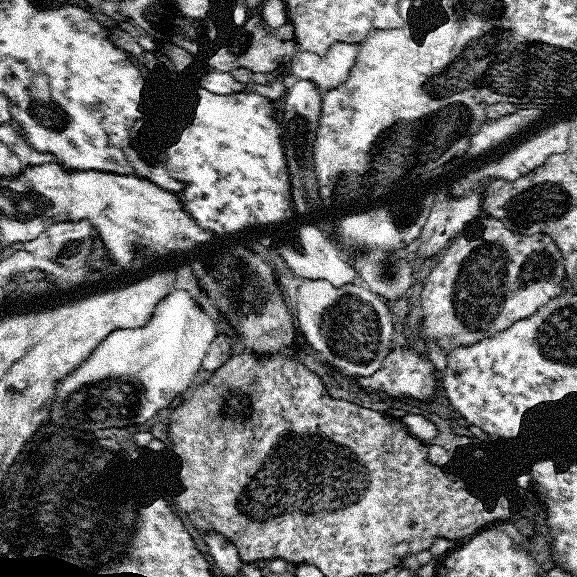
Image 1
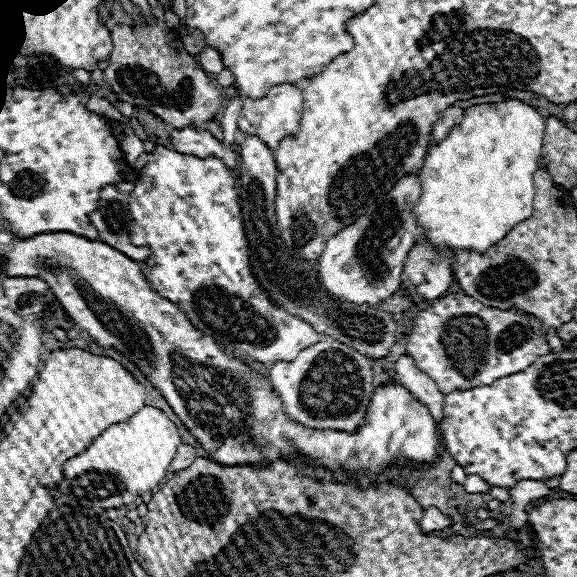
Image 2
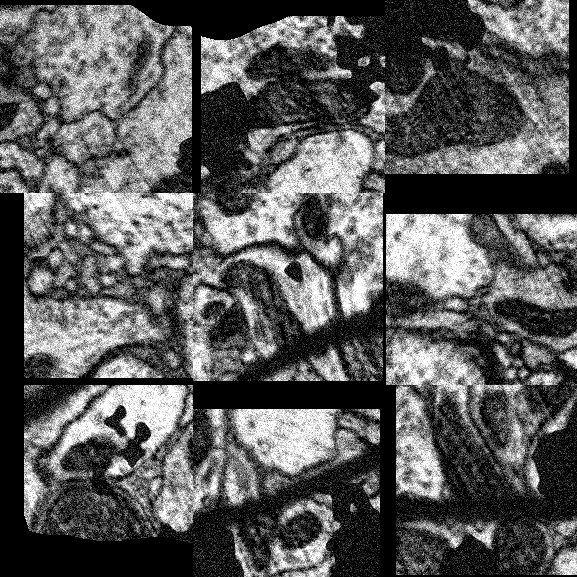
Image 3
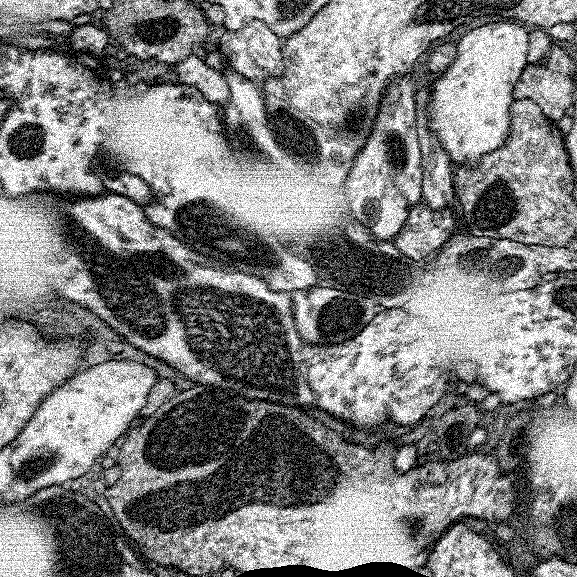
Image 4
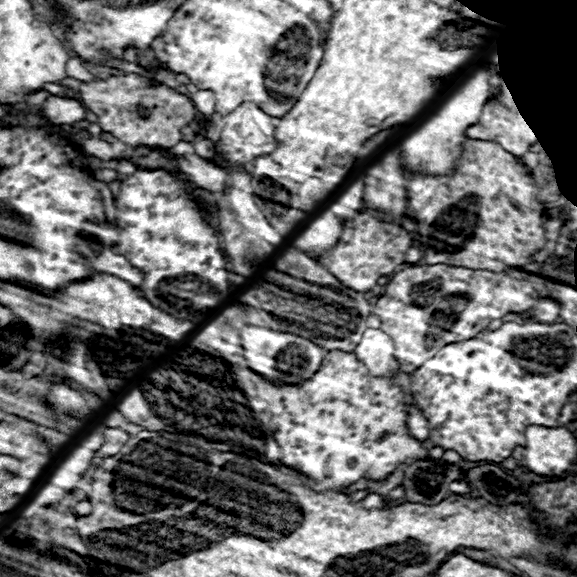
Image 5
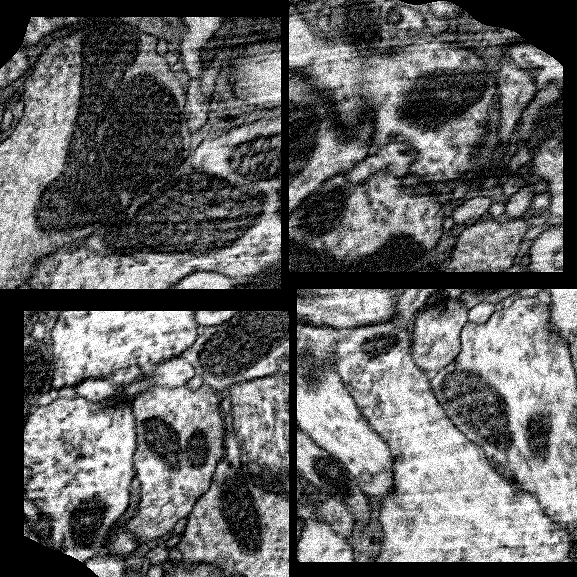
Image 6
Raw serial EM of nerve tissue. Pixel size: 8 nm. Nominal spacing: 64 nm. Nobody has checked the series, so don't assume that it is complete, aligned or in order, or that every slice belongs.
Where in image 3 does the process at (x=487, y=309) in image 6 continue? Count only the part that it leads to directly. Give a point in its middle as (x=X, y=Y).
(x=51, y=106)

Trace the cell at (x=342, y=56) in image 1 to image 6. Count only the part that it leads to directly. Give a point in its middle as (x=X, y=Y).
(x=436, y=332)

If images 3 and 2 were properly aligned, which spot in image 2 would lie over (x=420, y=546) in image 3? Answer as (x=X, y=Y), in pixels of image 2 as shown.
(x=226, y=383)

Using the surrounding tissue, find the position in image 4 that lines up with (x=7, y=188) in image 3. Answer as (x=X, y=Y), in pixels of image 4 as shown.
(x=195, y=103)

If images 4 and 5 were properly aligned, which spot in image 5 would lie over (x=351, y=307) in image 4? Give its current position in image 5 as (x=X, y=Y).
(x=302, y=352)

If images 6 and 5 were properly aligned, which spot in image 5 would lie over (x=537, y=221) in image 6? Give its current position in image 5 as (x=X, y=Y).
(x=79, y=86)

